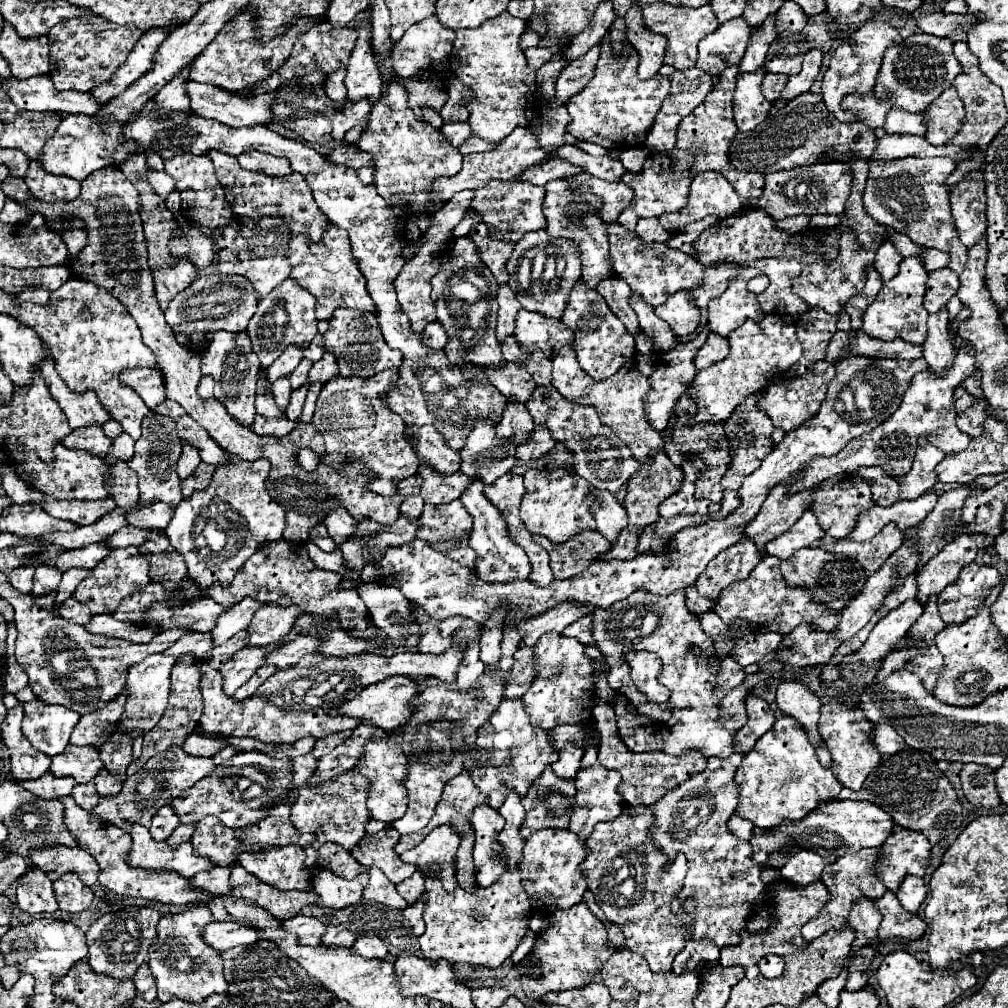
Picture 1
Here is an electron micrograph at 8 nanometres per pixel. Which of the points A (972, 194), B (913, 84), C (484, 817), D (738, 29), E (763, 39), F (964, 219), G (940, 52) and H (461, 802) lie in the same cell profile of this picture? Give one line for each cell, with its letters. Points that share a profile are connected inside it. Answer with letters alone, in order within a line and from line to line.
A F
B G
C
D
E
H

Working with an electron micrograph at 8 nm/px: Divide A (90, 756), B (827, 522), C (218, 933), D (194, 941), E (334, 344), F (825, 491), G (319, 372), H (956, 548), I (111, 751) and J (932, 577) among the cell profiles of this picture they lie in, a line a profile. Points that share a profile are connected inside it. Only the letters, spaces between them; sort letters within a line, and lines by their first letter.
A
B F
C
D
E
G
H J
I

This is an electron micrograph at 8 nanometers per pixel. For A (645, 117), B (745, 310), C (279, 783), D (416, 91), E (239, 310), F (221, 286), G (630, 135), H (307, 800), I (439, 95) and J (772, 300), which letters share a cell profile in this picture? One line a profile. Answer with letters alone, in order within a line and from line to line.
A G
B
C
D I
E F
H
J

